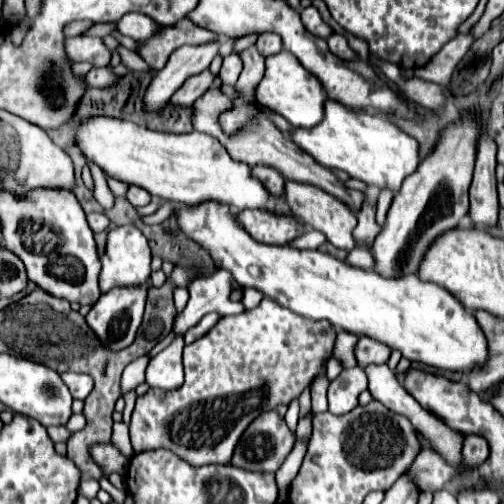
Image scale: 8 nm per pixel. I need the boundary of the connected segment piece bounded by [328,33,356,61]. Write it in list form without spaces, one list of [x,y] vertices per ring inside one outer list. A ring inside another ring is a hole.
[[[332,33],[332,35],[328,37],[328,47],[330,47],[330,51],[332,51],[336,57],[340,57],[340,59],[346,59],[346,61],[356,59],[356,55],[350,51],[350,47],[348,47],[348,43],[346,43],[346,39],[344,39],[342,35]]]

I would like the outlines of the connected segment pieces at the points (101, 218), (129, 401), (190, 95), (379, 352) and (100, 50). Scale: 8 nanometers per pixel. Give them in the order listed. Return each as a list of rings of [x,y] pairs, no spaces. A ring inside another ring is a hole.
[[[90,213],[88,215],[88,225],[94,233],[102,233],[110,227],[110,219],[104,213]]]
[[[130,391],[128,392],[126,395],[124,395],[124,400],[125,400],[125,408],[124,411],[122,413],[122,420],[129,424],[130,423],[130,419],[131,419],[131,415],[135,406],[135,401],[137,398],[137,394],[136,391]]]
[[[206,69],[204,73],[200,73],[200,75],[196,75],[196,77],[190,77],[190,79],[172,95],[170,103],[172,103],[172,105],[184,105],[184,107],[192,105],[198,97],[202,97],[202,95],[208,91],[208,87],[212,85],[212,79],[214,79],[214,75],[210,75],[208,69]]]
[[[360,337],[358,345],[356,345],[356,359],[360,367],[368,367],[368,365],[382,365],[388,361],[390,357],[390,349],[380,345],[378,341],[372,341],[368,337]]]
[[[72,37],[66,41],[68,57],[72,61],[90,61],[94,67],[108,67],[112,53],[102,37]]]

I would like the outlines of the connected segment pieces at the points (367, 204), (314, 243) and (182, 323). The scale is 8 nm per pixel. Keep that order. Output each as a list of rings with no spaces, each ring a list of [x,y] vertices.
[[[364,195],[364,203],[358,211],[358,225],[356,225],[358,247],[362,247],[362,243],[368,243],[368,247],[370,247],[376,233],[380,231],[374,217],[376,217],[376,199],[370,197],[370,195]]]
[[[308,227],[308,231],[304,231],[300,237],[296,237],[290,245],[294,249],[318,249],[318,245],[324,243],[324,233]]]
[[[216,269],[214,275],[210,277],[196,277],[196,281],[192,281],[192,285],[188,285],[188,291],[190,291],[190,299],[184,307],[182,313],[178,313],[176,317],[176,323],[174,323],[174,337],[178,335],[184,335],[190,327],[194,327],[206,313],[218,313],[218,315],[238,315],[244,311],[242,303],[232,303],[230,301],[230,293],[232,293],[232,283],[234,283],[234,277],[230,271],[222,271],[222,269]]]

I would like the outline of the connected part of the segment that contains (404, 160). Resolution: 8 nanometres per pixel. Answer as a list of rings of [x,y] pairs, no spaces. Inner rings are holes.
[[[328,101],[324,105],[324,121],[312,129],[292,129],[290,139],[324,167],[342,169],[352,179],[364,181],[368,187],[390,189],[392,193],[400,191],[404,177],[412,175],[420,165],[418,141],[384,117],[348,113],[338,101]]]

